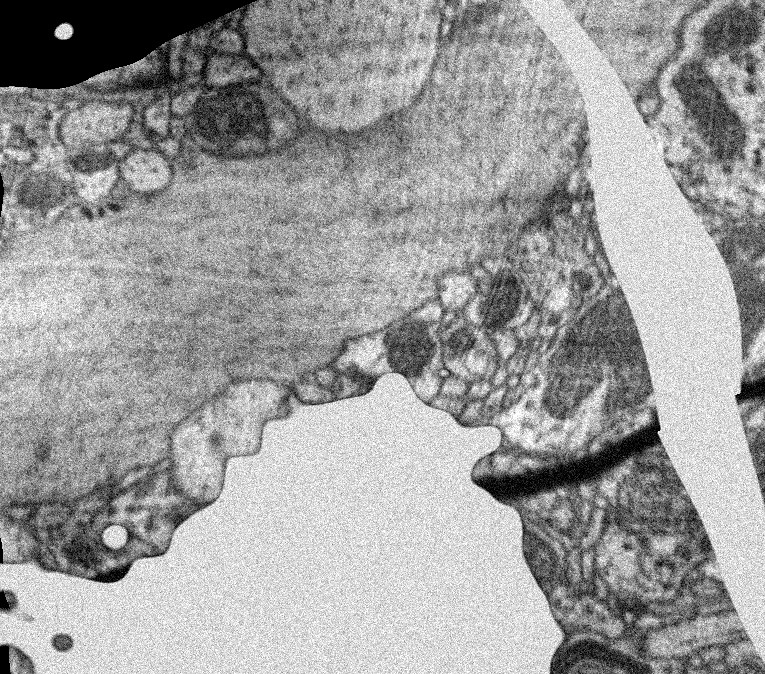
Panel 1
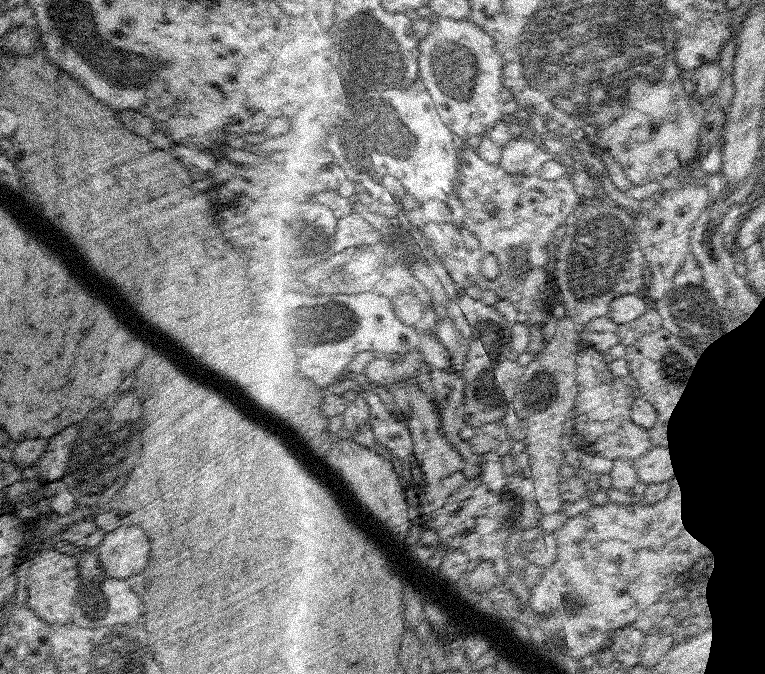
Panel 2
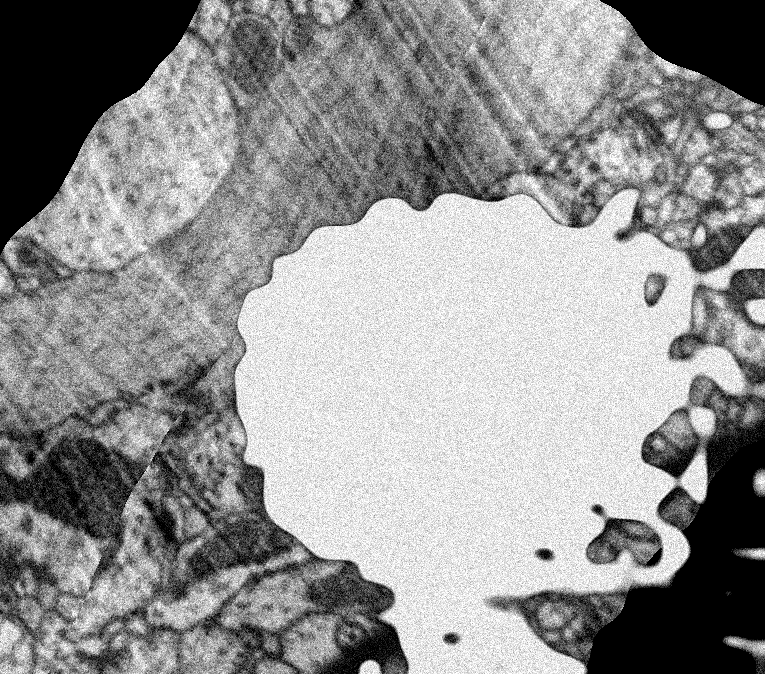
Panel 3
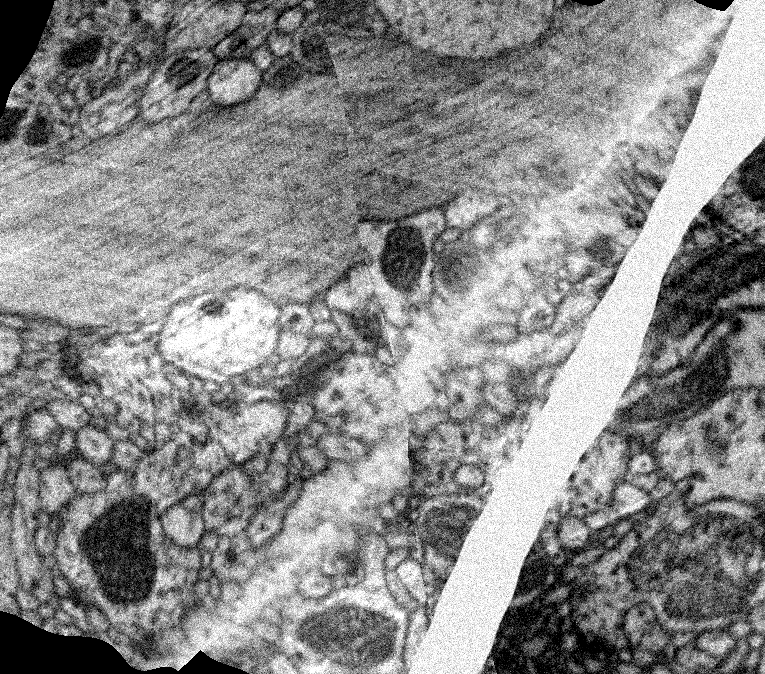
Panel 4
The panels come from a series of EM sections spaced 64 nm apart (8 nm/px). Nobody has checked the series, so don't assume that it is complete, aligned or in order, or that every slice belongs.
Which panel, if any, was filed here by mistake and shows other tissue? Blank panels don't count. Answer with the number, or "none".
none

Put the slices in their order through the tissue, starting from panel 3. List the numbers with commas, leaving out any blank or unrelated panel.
3, 4, 1, 2

